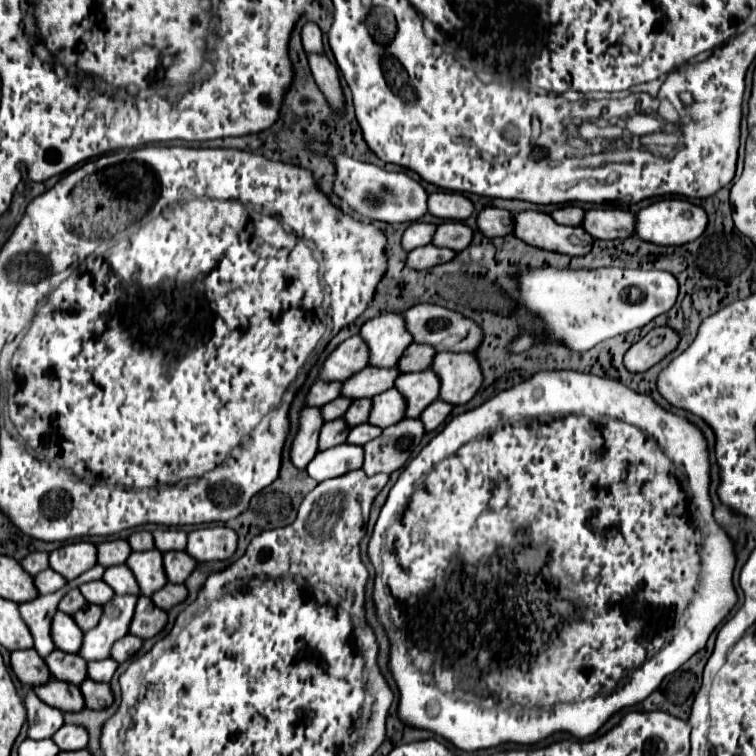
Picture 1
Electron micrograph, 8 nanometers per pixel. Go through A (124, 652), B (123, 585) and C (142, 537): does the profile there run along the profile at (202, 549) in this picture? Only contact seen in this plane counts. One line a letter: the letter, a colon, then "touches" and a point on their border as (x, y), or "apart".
A: apart
B: apart
C: apart

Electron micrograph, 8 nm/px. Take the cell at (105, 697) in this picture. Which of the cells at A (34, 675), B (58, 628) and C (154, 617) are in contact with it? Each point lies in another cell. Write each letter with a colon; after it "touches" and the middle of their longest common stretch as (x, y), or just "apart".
A: apart
B: apart
C: apart

